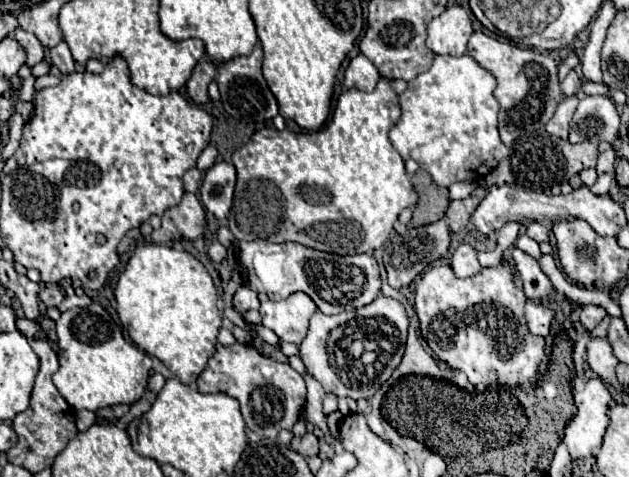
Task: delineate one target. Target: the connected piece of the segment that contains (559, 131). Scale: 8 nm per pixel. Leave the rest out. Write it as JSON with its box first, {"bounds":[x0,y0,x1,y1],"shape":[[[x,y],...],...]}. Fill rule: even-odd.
{"bounds":[547,97,577,139],"shape":[[[567,97],[561,101],[561,105],[557,107],[553,119],[547,123],[547,133],[549,135],[555,135],[555,137],[561,137],[561,139],[567,139],[569,137],[569,121],[577,109],[577,97]]]}

